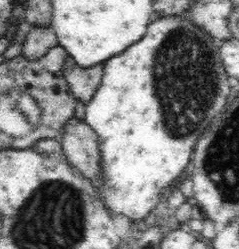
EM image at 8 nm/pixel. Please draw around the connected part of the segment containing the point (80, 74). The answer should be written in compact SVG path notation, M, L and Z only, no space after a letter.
M67 55L64 59L63 76L67 81L70 95L88 105L88 101L92 99L98 85L100 85L104 67L105 63L96 63L92 67L81 67L72 55Z

